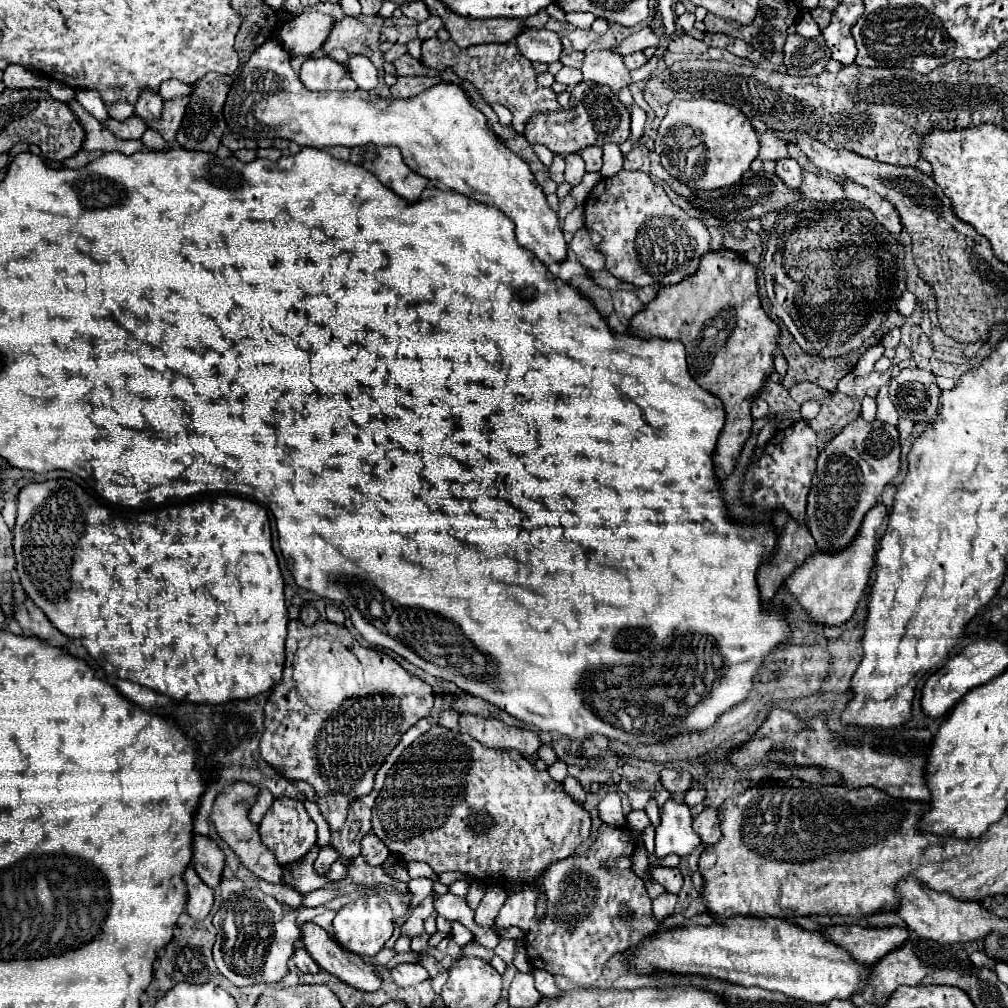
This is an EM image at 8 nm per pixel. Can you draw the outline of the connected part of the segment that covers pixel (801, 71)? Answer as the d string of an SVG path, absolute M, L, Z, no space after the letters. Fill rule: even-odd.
M789 34L783 48L783 62L787 74L793 76L813 76L825 70L827 60L831 58L829 48L825 46L823 36L803 38L799 34Z

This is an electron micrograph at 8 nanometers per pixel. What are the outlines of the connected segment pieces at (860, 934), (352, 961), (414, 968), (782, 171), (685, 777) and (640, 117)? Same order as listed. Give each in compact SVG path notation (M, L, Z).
M831 926L825 930L835 944L849 950L853 958L859 962L875 964L881 956L899 948L907 938L909 932L901 926L889 928L863 928L863 926Z
M313 922L303 924L301 932L305 948L323 970L363 992L377 992L381 988L381 974L365 958L345 952L345 948L337 946L337 942Z
M397 964L391 970L391 978L397 986L413 986L423 980L429 980L429 974L421 964Z
M793 158L779 160L775 166L775 174L785 182L787 188L799 188L801 184L801 166Z
M661 770L661 784L671 794L685 794L693 784L693 776L687 770Z
M636 104L631 106L631 125L630 125L630 140L633 145L639 143L642 136L644 125L647 119L646 113Z

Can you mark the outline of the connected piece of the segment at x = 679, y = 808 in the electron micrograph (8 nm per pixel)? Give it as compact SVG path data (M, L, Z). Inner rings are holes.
M669 798L661 808L661 822L657 826L655 856L663 858L667 854L689 856L701 844L699 834L691 828L691 808L683 800Z

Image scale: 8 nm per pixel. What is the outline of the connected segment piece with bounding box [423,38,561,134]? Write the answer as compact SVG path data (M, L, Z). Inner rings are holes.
M437 38L425 40L423 42L423 64L429 68L445 70L451 68L461 80L471 82L483 96L485 100L497 102L513 112L513 128L523 134L525 122L533 112L549 112L549 110L561 110L557 102L557 94L551 88L543 88L535 80L535 70L525 56L519 54L515 40L509 40L505 44L479 44L479 46L469 46L469 48L457 48L453 40L441 44Z

